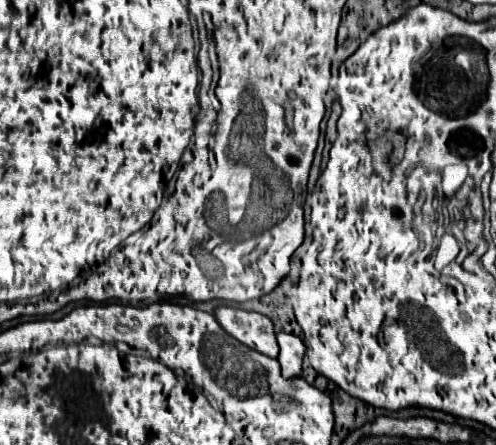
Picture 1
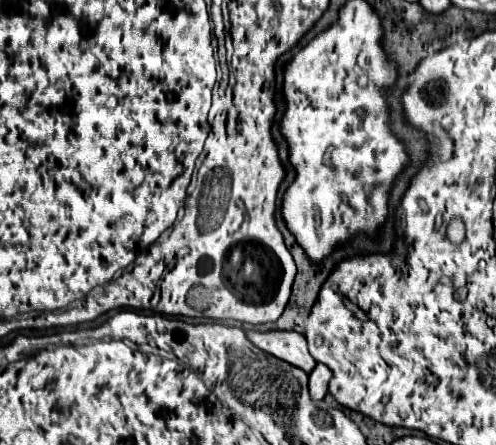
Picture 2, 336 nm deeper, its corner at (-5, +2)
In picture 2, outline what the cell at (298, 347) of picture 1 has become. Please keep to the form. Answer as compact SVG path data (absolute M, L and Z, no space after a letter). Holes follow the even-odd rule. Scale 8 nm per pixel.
M317 364L309 374L309 394L313 400L323 400L327 394L327 384L331 380L331 370L325 364Z

